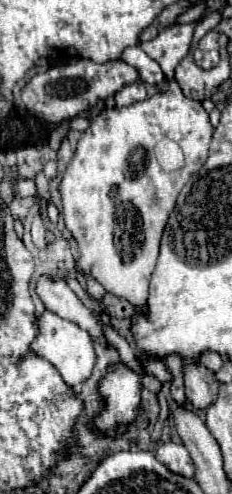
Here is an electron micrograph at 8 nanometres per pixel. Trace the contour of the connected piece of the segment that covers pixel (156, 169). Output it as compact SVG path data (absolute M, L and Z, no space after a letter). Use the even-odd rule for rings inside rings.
M176 80L166 84L162 92L156 96L150 96L142 102L136 102L126 108L112 108L102 110L92 122L90 128L82 134L76 152L62 174L60 182L60 198L62 198L62 216L68 232L78 244L78 268L96 282L104 286L106 292L120 296L128 300L132 306L146 304L148 296L148 282L154 272L156 260L158 260L158 246L160 236L166 226L166 220L170 212L174 210L178 192L186 184L186 180L198 172L198 168L208 158L208 148L212 142L212 124L208 120L208 112L198 100L192 100L184 96L182 88ZM170 138L180 144L186 156L186 164L182 170L176 172L164 172L156 158L154 158L154 146L158 140Z

